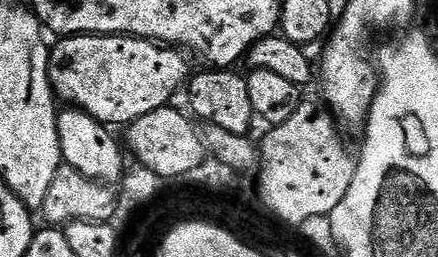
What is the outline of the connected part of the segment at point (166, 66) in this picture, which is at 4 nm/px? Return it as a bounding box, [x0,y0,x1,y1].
[49,35,191,125]

